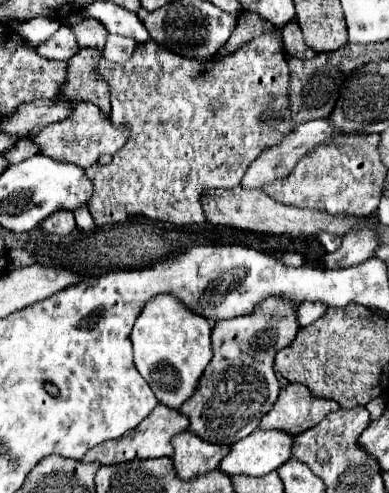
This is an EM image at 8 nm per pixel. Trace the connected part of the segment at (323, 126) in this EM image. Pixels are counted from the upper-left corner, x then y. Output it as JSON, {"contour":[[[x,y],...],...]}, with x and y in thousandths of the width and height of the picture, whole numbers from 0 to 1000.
{"contour":[[[802,243],[802,247],[771,252],[725,292],[679,304],[674,316],[663,316],[663,320],[643,333],[643,341],[632,345],[632,353],[627,353],[627,361],[622,361],[622,369],[617,369],[622,381],[658,381],[658,385],[668,385],[668,381],[679,381],[684,373],[699,373],[699,369],[710,369],[710,365],[735,361],[735,357],[751,349],[761,325],[771,325],[787,308],[797,308],[797,300],[807,300],[807,296],[817,296],[817,292],[828,292],[828,288],[853,284],[859,272],[869,272],[869,264],[848,260],[843,243]]]}

